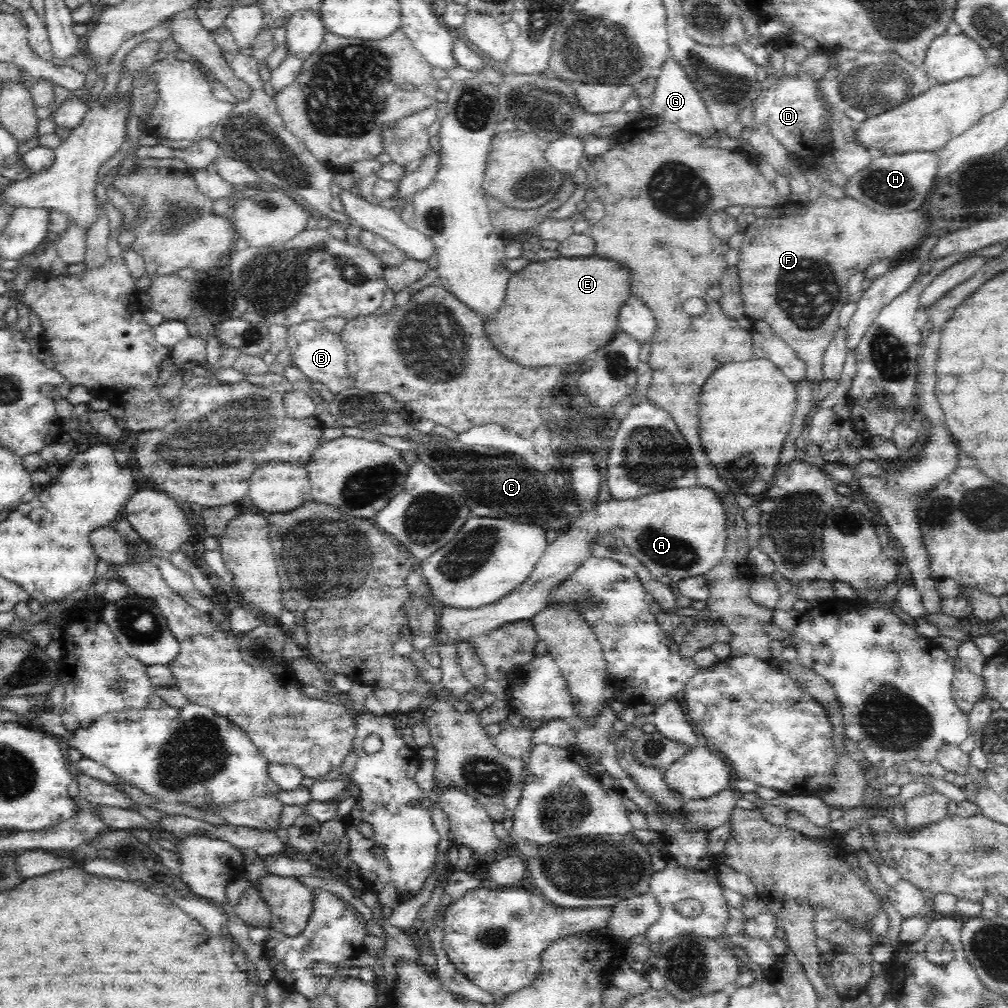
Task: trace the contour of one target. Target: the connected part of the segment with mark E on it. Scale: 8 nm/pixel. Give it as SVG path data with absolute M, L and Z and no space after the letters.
M594 255L589 257L558 257L538 261L518 271L510 278L505 306L496 316L488 320L486 332L492 334L491 342L502 354L516 356L520 364L576 364L582 362L590 352L604 348L618 332L618 318L622 308L633 296L633 271L624 263Z

